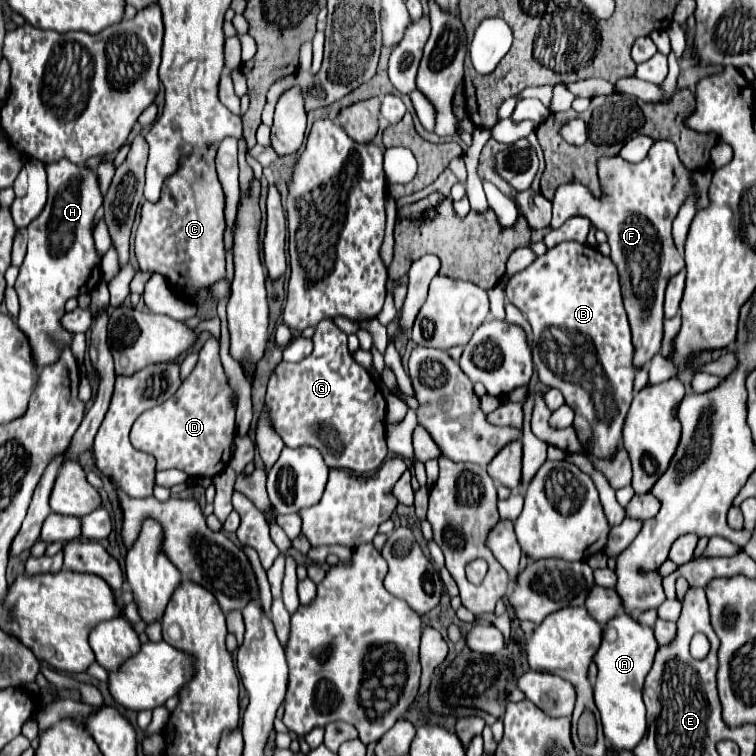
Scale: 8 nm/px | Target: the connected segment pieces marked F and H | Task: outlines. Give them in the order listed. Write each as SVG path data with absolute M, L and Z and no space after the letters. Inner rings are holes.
M655 141L649 149L649 155L641 163L629 163L623 157L601 157L597 161L598 176L605 191L605 197L597 199L591 195L591 191L585 185L579 185L577 181L563 183L553 197L553 219L551 227L561 227L567 219L581 215L587 217L591 223L595 223L595 229L605 231L607 243L611 247L611 259L619 269L621 275L621 291L625 301L625 311L631 325L633 335L633 367L641 369L645 367L653 355L661 351L663 345L663 295L667 289L667 283L673 275L677 275L685 261L679 257L679 251L673 245L671 237L671 223L677 217L681 205L689 197L697 197L697 209L709 207L709 185L713 171L691 171L687 169L681 159L677 157L677 149L671 141ZM639 165L665 165L665 169L671 169L673 177L651 185L649 177L639 173Z
M63 159L63 161L47 165L47 183L49 183L49 199L45 209L39 213L39 217L35 217L35 221L31 221L27 227L27 233L29 233L27 255L19 269L19 277L15 281L15 291L19 295L19 305L21 305L17 325L19 329L23 329L23 333L27 333L39 369L55 363L61 357L63 349L71 347L73 333L69 333L61 325L67 299L81 293L91 293L101 279L101 255L95 249L93 231L91 231L95 213L103 203L97 175L83 165L73 165L71 161ZM55 241L57 241L57 265L51 265L51 245L55 245Z

